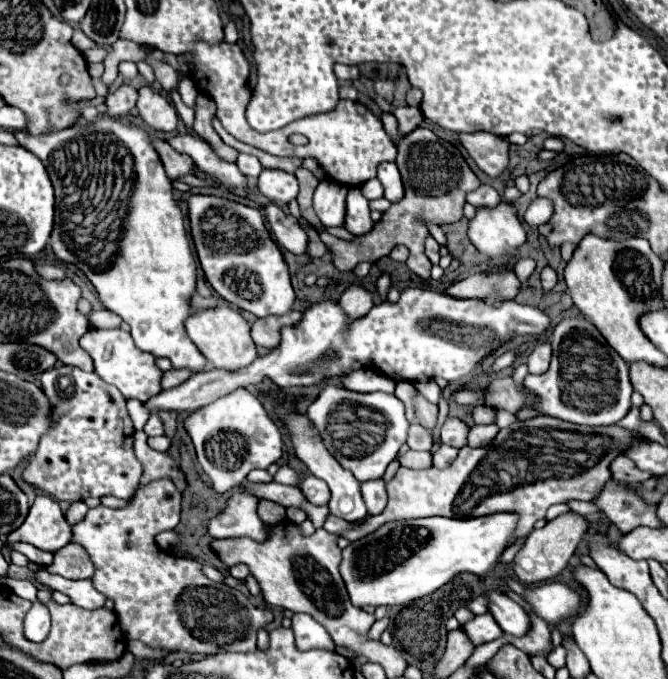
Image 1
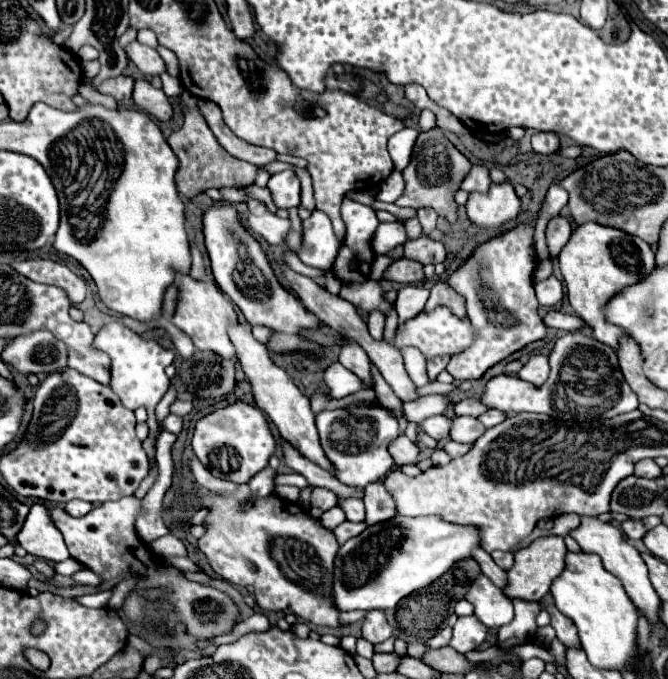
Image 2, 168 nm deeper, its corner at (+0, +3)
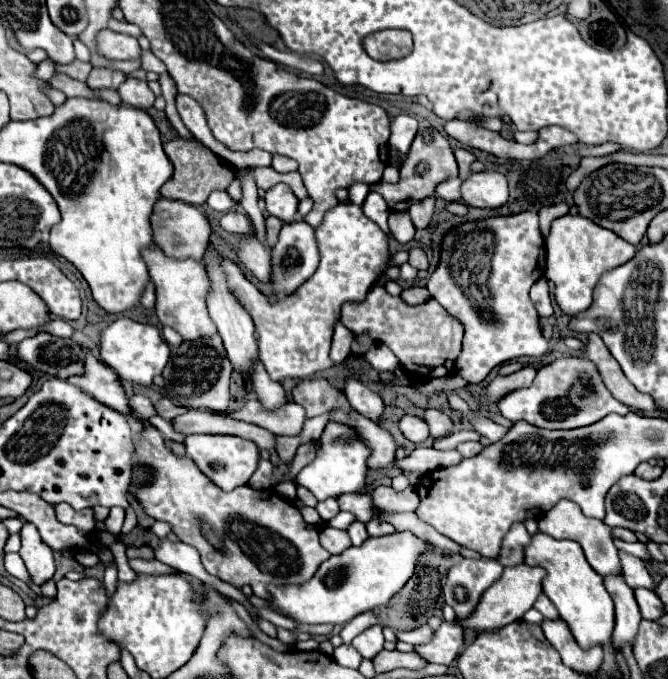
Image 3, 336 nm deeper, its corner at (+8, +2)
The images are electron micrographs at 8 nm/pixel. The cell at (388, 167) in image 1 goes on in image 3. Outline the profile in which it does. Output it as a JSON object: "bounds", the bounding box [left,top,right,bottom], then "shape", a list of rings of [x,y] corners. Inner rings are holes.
{"bounds":[363,192,389,234],"shape":[[[369,192],[365,202],[363,202],[363,212],[369,220],[373,220],[375,224],[379,224],[381,230],[385,230],[389,234],[387,228],[387,218],[389,218],[389,206],[385,204],[385,200],[377,194],[377,192]]]}

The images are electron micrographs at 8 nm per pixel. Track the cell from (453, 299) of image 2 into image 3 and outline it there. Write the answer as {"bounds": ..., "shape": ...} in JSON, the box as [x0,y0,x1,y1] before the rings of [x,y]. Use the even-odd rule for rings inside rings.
{"bounds":[341,284,463,378],"shape":[[[375,284],[361,304],[345,304],[341,322],[355,336],[369,334],[373,342],[389,346],[411,378],[427,378],[433,368],[455,364],[461,352],[463,328],[437,304],[437,300],[431,298],[419,306],[411,306],[399,296],[391,296],[381,284]]]}

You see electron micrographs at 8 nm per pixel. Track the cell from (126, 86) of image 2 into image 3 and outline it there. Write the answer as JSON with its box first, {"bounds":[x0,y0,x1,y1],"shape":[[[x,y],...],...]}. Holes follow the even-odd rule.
{"bounds":[87,68,127,88],"shape":[[[93,68],[87,78],[87,86],[89,88],[119,88],[119,84],[125,78],[127,76],[123,72],[113,68]]]}

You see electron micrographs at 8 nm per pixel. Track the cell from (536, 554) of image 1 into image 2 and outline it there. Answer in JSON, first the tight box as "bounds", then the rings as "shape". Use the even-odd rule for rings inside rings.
{"bounds":[505,535,567,601],"shape":[[[545,535],[535,539],[531,545],[519,549],[515,553],[515,565],[507,571],[509,575],[509,587],[505,587],[507,597],[519,597],[519,599],[529,599],[529,601],[539,601],[551,587],[553,579],[559,577],[563,571],[563,559],[567,555],[567,547],[563,537],[559,535]]]}

